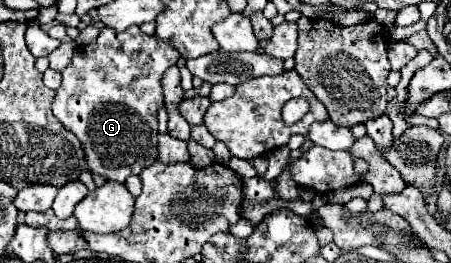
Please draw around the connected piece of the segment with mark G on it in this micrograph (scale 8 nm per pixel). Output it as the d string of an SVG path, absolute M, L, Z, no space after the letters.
M105 27L93 43L77 47L71 63L61 73L63 83L53 99L53 115L81 141L91 173L125 183L129 175L139 175L143 167L157 161L157 111L163 107L161 77L179 57L171 41L157 41L157 37L143 33L139 27L129 27L121 33Z

